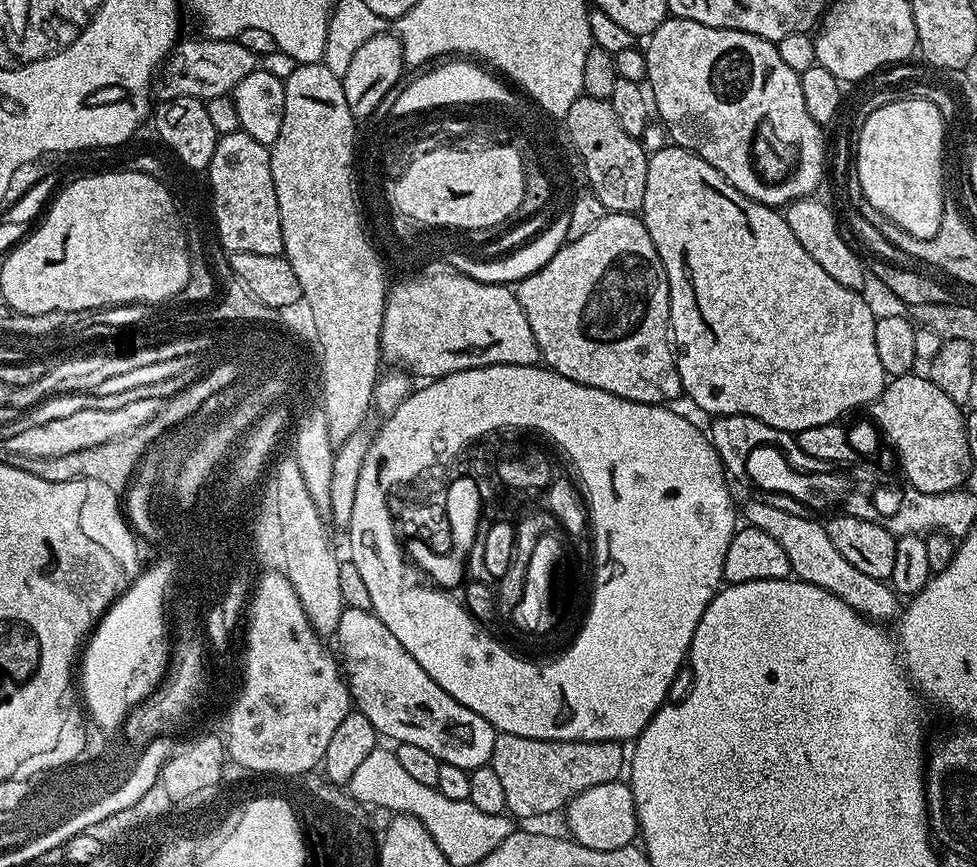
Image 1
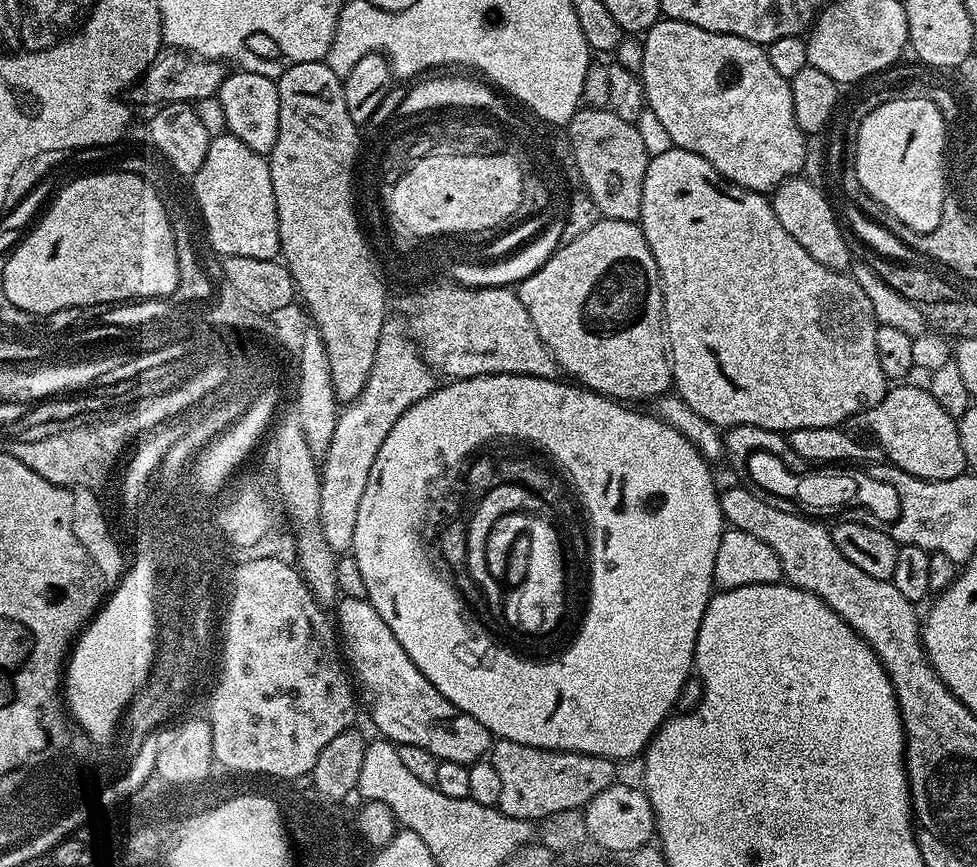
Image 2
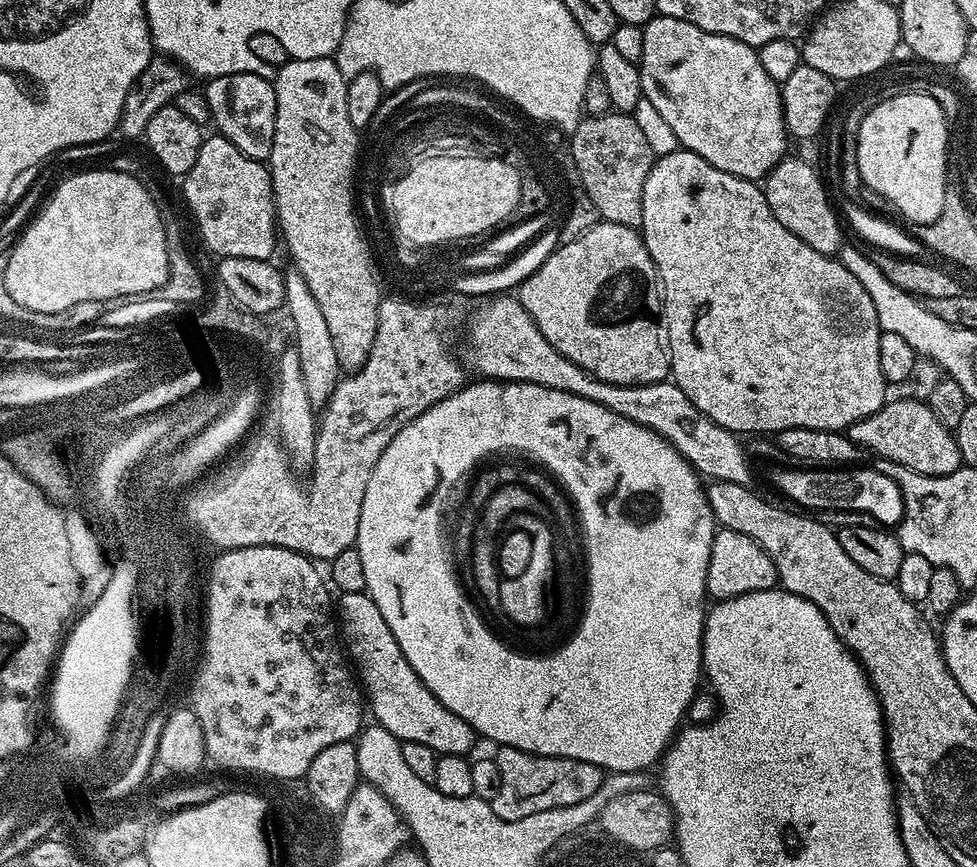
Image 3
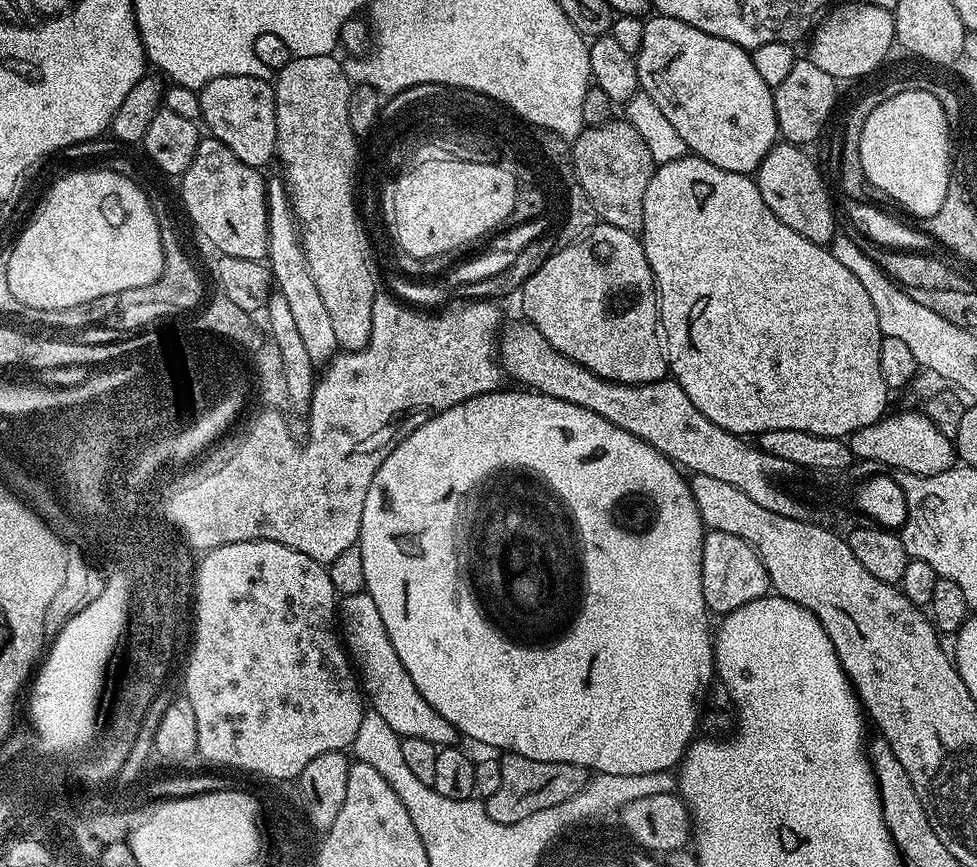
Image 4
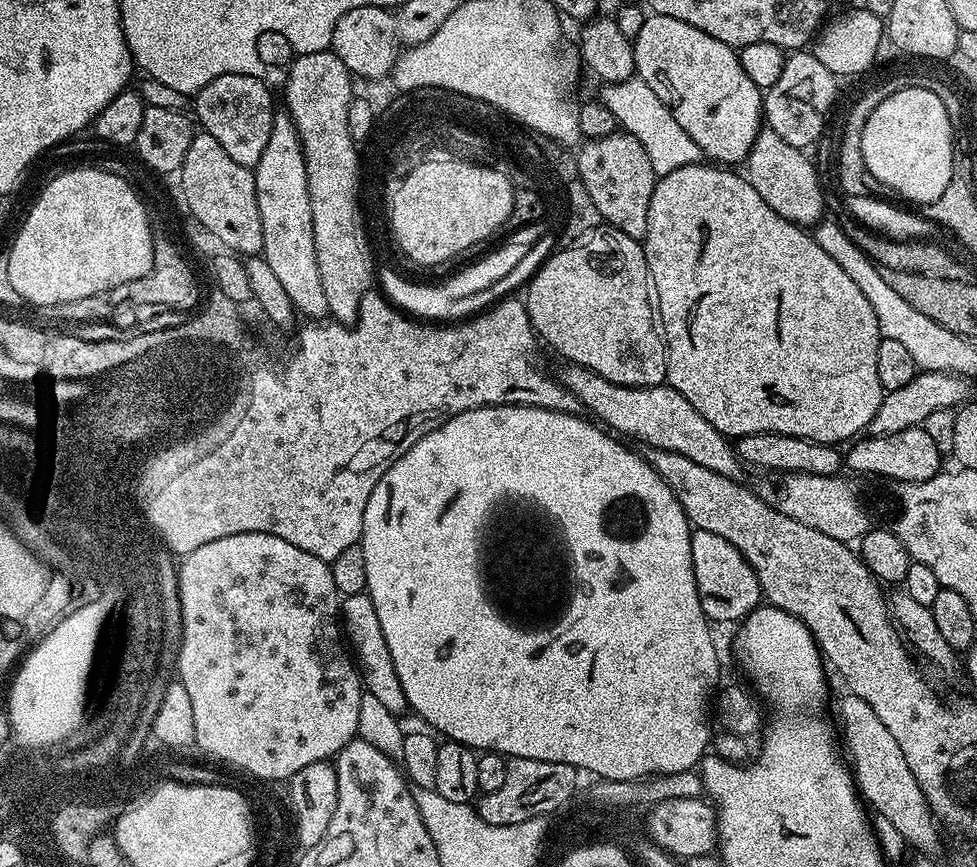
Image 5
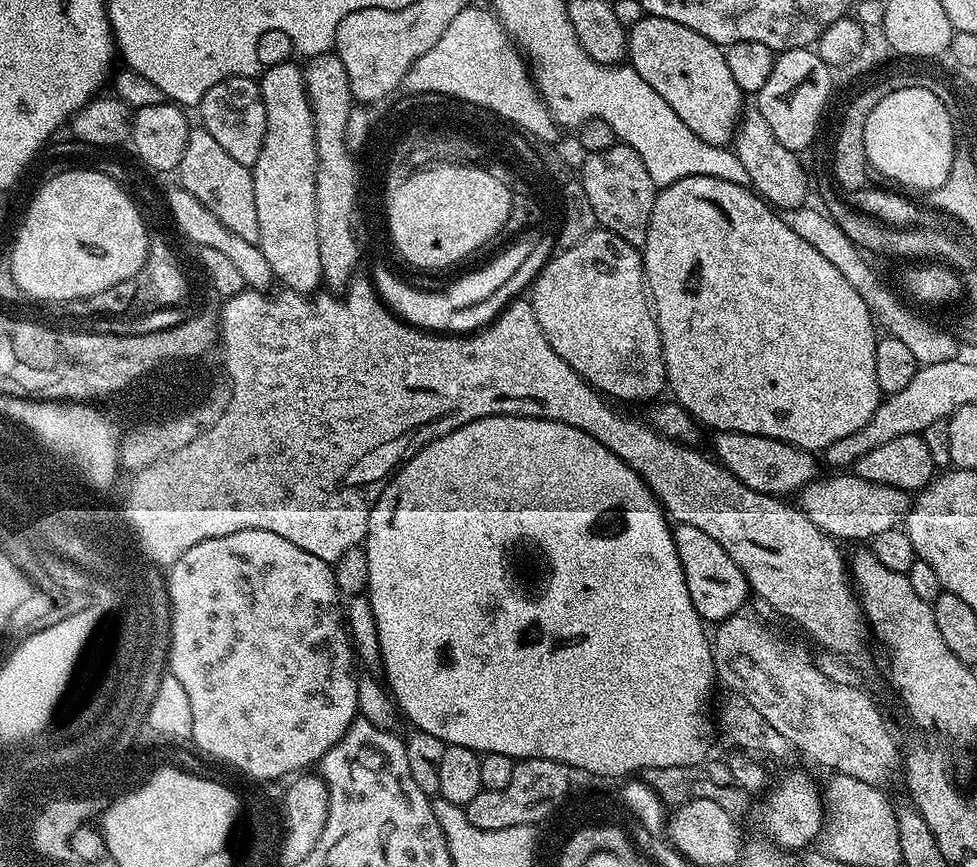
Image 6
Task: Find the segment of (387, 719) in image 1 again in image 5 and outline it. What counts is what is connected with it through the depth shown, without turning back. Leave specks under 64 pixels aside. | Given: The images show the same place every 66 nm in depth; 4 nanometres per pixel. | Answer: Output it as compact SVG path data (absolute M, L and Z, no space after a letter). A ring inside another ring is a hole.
M366 592L343 597L341 601L341 625L343 633L347 636L365 691L386 706L394 715L398 716L402 714L402 711L406 712L408 707L405 692L394 672L389 651L386 650L386 638L382 635L382 628L378 623L373 600Z

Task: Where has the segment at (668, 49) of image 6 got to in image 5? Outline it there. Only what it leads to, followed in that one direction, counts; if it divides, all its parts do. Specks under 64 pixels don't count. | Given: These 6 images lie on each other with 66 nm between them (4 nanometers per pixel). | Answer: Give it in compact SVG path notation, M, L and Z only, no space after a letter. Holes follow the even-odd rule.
M655 14L645 15L642 30L638 30L632 41L632 49L636 76L644 80L646 86L658 94L658 98L662 98L670 114L674 114L678 126L682 126L682 130L686 130L686 134L698 142L701 153L720 166L743 165L762 131L764 97L762 89L754 86L746 70L742 70L737 49L731 48L726 42L718 42L718 38L710 38L710 34L698 30L698 26L690 26L690 22Z

